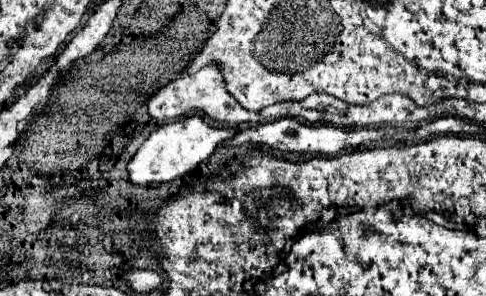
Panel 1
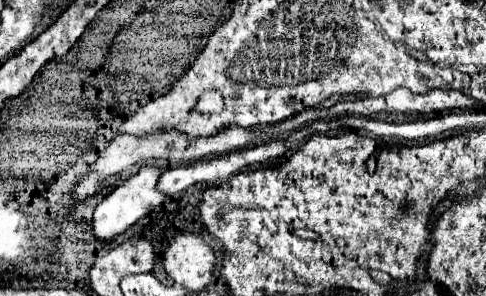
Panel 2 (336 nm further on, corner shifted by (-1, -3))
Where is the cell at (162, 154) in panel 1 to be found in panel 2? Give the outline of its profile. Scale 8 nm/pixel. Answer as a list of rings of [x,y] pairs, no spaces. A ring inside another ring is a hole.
[[[142,166],[140,172],[132,178],[128,178],[124,184],[120,184],[118,188],[114,188],[94,210],[92,216],[92,232],[98,240],[110,242],[114,240],[118,234],[126,232],[130,226],[134,226],[142,216],[146,216],[154,206],[164,202],[164,196],[160,192],[156,192],[156,180],[158,174],[162,174],[160,168],[154,166]]]

